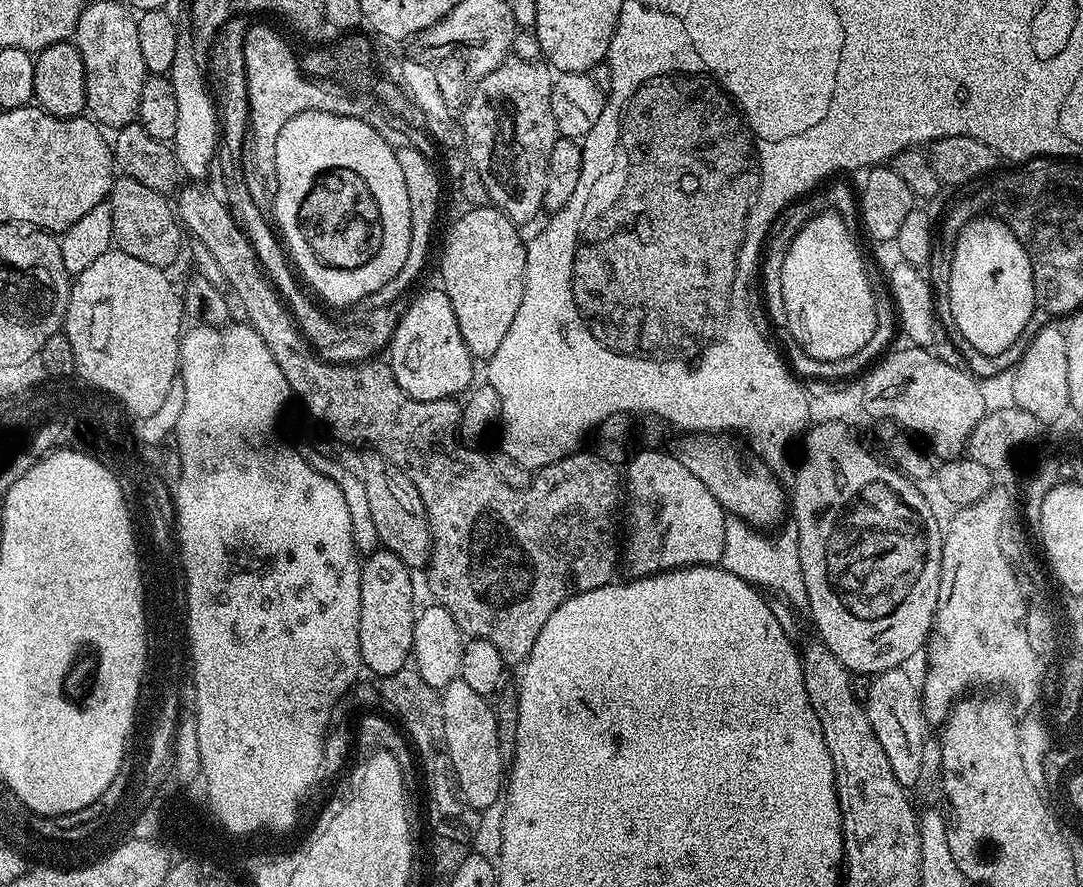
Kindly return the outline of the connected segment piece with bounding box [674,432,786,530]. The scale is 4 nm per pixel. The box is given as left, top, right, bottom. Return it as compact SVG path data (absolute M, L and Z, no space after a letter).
M698 432L681 435L680 445L674 448L674 454L694 478L702 481L702 486L714 494L714 498L724 508L725 513L747 521L757 529L765 529L766 524L779 522L786 510L786 492L780 489L776 481L777 473L760 459L747 443L735 440L732 434L713 434Z

